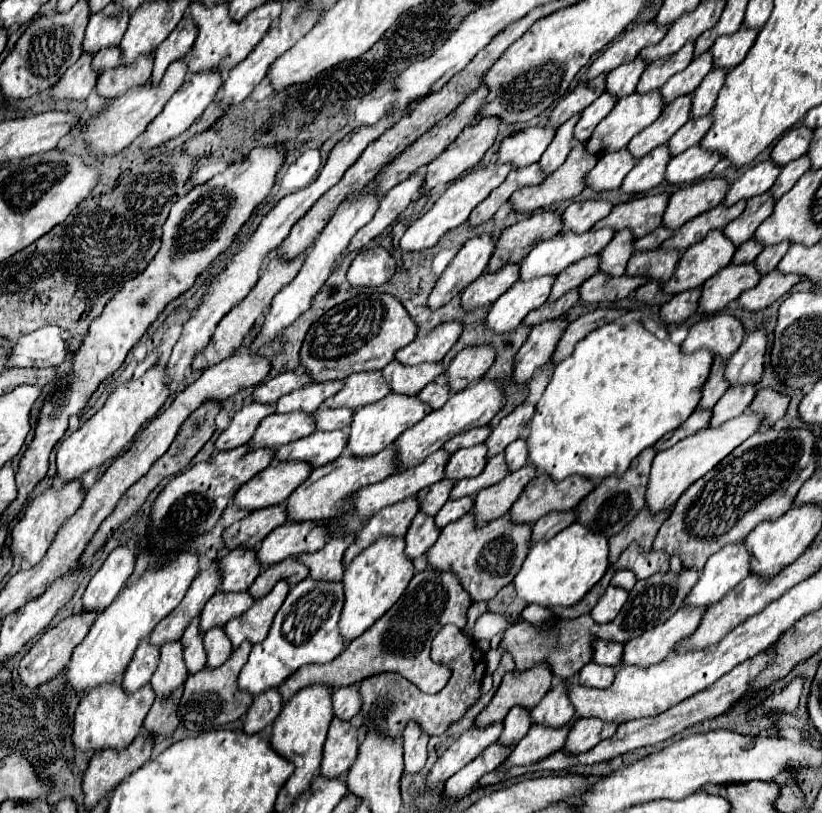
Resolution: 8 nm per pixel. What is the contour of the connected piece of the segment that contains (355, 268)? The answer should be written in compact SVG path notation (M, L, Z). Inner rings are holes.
M367 248L353 258L347 270L347 280L351 286L381 286L393 272L395 260L385 248Z

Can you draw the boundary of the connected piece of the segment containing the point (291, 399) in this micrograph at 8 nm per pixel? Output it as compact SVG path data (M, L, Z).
M319 382L301 390L295 390L287 396L283 396L277 404L275 404L275 412L277 414L285 414L285 412L307 412L311 414L313 410L317 410L329 396L335 396L339 390L343 388L343 382Z

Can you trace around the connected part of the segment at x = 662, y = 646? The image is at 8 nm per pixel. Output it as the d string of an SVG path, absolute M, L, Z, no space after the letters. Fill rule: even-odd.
M679 610L665 624L659 624L647 630L643 636L637 636L623 646L621 664L623 666L651 666L669 656L673 646L691 634L699 626L703 610Z

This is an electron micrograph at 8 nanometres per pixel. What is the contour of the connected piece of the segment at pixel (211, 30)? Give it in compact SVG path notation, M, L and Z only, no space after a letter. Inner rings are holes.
M193 2L189 6L191 10L191 18L197 26L197 40L191 48L191 56L189 56L189 72L197 74L197 72L207 72L207 70L219 70L221 74L229 72L233 66L237 66L239 62L243 62L253 48L261 42L261 38L267 34L271 22L275 18L279 18L283 4L281 2L267 2L261 8L249 12L241 22L233 22L229 18L227 6L215 6L211 10L199 6L197 2Z

